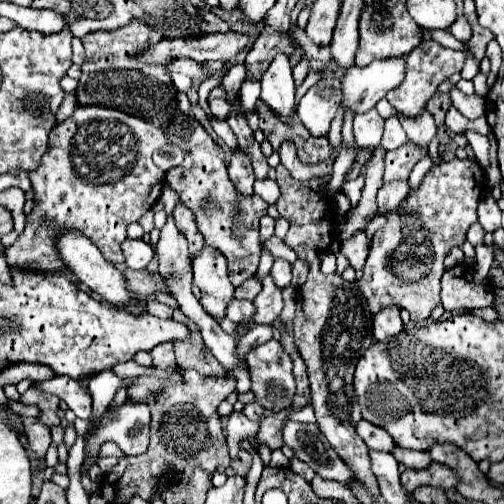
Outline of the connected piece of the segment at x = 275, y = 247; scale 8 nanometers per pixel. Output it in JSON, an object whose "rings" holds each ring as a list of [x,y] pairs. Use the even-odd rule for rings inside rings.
{"rings":[[[271,237],[267,243],[267,249],[273,253],[273,257],[283,257],[283,259],[287,259],[289,263],[295,263],[295,259],[297,259],[297,255],[291,247],[287,247],[279,237]]]}

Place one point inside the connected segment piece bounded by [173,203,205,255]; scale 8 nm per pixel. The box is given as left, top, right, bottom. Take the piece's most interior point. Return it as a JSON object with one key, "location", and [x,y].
{"location":[184,219]}

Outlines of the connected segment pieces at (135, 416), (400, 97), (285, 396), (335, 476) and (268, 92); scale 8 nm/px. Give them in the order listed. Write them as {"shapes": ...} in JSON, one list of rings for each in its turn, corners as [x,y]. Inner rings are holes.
{"shapes":[[[[129,397],[117,409],[115,417],[105,413],[103,419],[89,431],[89,439],[87,439],[87,447],[85,447],[85,461],[81,465],[81,475],[87,475],[89,467],[99,461],[101,445],[107,443],[107,441],[115,443],[125,455],[143,455],[147,451],[147,445],[149,445],[149,423],[151,423],[151,409],[149,409],[149,405],[143,403],[143,401],[133,401]]],[[[425,35],[425,39],[407,55],[407,67],[405,67],[405,79],[399,87],[391,89],[391,93],[387,93],[387,101],[403,115],[419,115],[425,109],[427,99],[433,97],[433,93],[437,91],[437,87],[451,77],[453,73],[459,73],[463,69],[463,53],[461,51],[453,51],[447,49],[443,45],[439,45],[437,41],[429,39],[429,35]]],[[[271,339],[251,349],[251,353],[247,353],[247,363],[259,405],[267,411],[289,407],[295,395],[293,361],[279,341]]],[[[287,421],[283,429],[285,445],[289,445],[295,455],[305,461],[319,477],[339,481],[345,487],[351,487],[355,483],[355,475],[341,457],[337,457],[335,449],[327,445],[327,439],[319,431],[317,423],[297,423]]],[[[279,53],[267,71],[261,77],[261,101],[281,117],[281,121],[291,123],[291,115],[295,109],[295,83],[291,77],[289,59]]]]}

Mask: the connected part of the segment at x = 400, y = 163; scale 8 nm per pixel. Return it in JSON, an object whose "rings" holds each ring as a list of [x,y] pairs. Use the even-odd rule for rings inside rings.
{"rings":[[[411,141],[407,145],[401,145],[397,151],[387,151],[385,155],[385,183],[395,181],[395,179],[405,179],[411,175],[411,169],[415,163],[419,163],[429,149],[423,149]]]}

